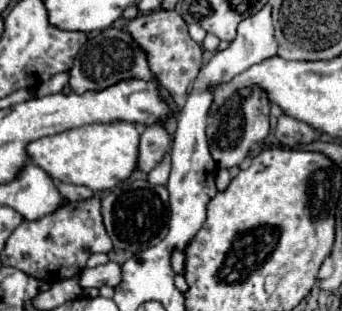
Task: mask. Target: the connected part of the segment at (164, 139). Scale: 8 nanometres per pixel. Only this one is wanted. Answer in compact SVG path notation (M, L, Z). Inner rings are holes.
M151 125L141 131L139 141L139 157L137 157L137 171L149 173L169 149L171 135L163 125Z

